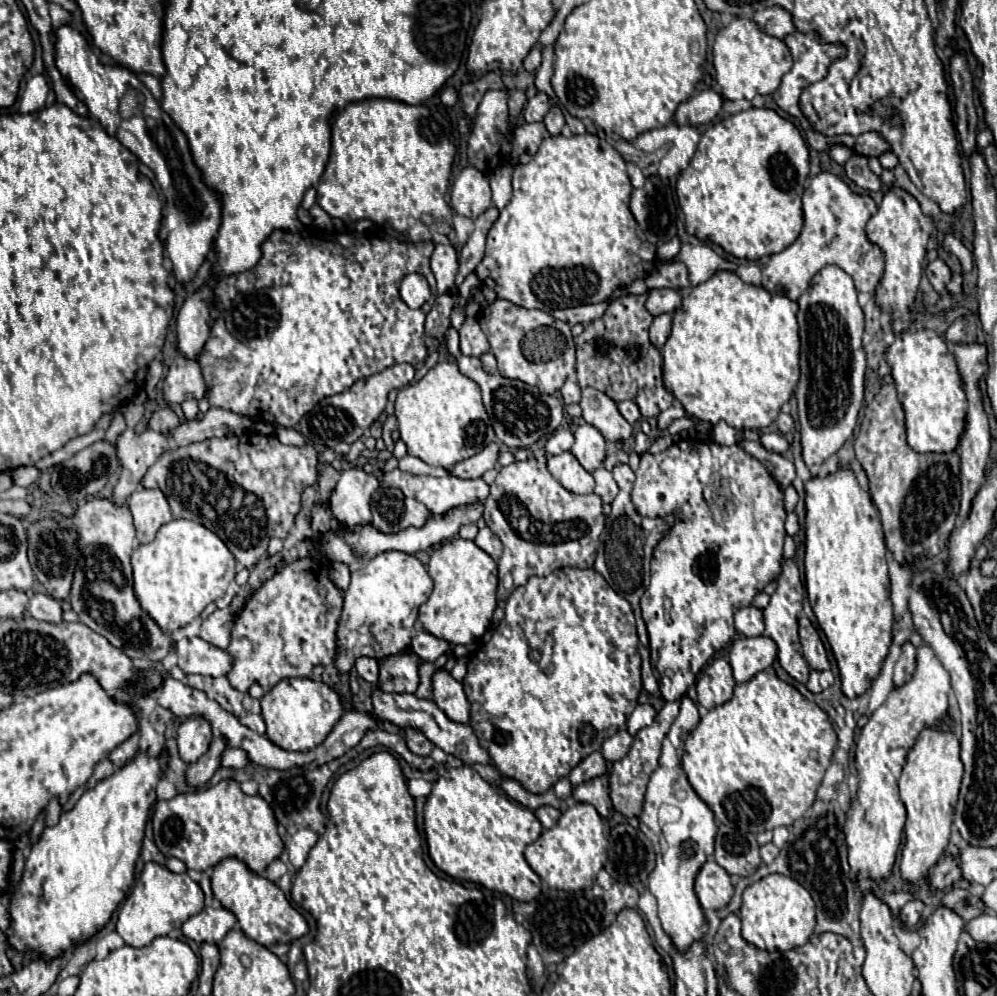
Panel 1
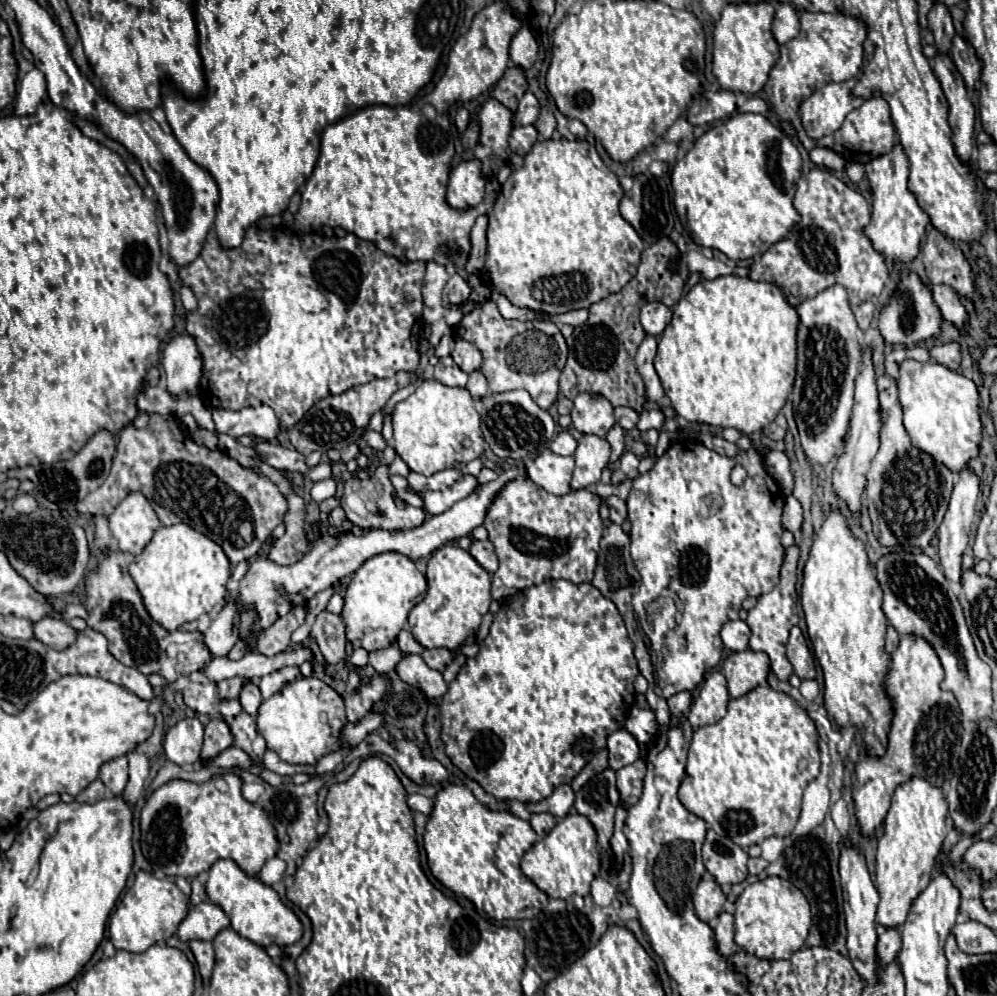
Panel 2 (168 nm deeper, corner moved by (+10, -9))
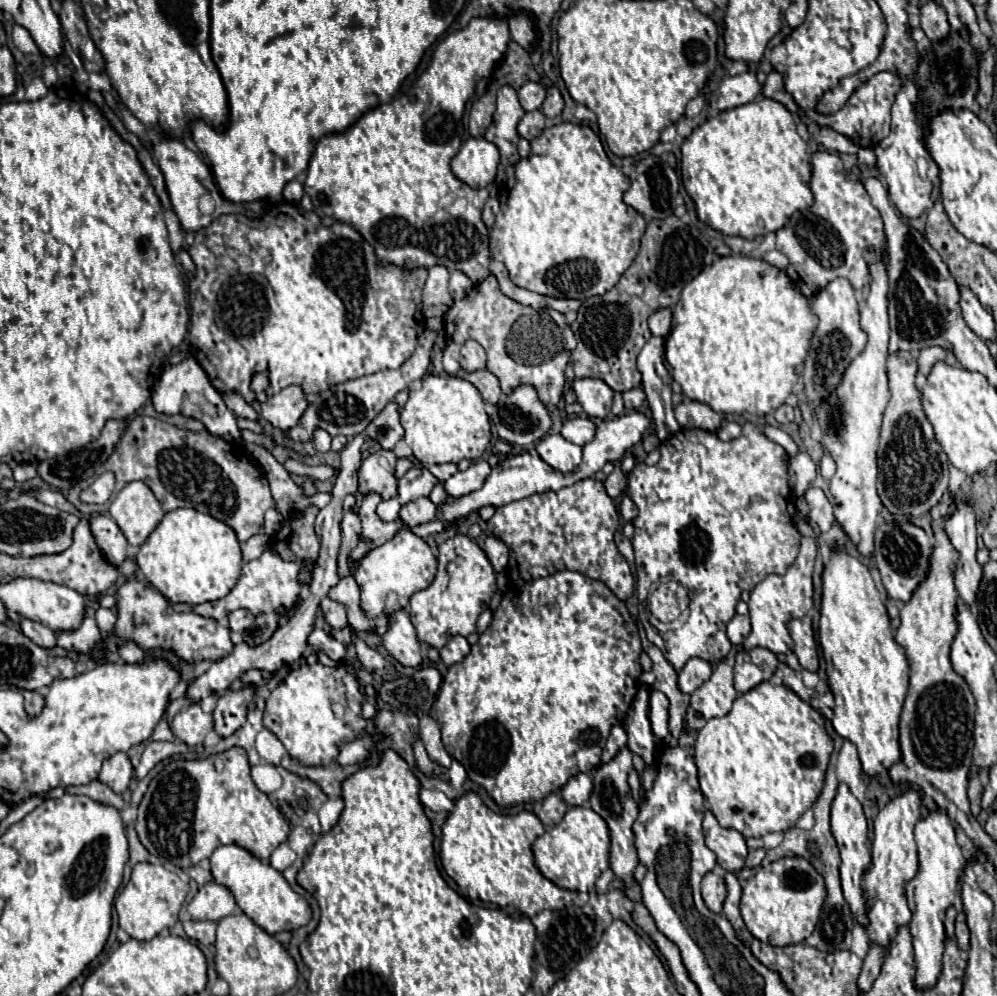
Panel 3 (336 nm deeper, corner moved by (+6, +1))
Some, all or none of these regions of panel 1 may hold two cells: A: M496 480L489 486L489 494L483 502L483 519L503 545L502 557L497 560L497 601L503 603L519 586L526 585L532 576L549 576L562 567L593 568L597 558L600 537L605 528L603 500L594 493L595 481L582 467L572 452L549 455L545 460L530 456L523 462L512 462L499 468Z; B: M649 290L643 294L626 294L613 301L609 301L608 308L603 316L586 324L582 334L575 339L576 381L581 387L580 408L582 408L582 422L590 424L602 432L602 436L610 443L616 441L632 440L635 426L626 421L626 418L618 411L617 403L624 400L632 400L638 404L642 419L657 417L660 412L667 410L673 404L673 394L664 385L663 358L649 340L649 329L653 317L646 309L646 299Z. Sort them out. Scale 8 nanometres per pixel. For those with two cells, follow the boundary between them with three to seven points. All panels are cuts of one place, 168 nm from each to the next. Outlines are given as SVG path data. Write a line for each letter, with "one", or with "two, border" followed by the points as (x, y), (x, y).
A: two, border (544, 460), (547, 471), (561, 485), (574, 493), (593, 493)
B: two, border (581, 389), (588, 385), (600, 389), (617, 402)

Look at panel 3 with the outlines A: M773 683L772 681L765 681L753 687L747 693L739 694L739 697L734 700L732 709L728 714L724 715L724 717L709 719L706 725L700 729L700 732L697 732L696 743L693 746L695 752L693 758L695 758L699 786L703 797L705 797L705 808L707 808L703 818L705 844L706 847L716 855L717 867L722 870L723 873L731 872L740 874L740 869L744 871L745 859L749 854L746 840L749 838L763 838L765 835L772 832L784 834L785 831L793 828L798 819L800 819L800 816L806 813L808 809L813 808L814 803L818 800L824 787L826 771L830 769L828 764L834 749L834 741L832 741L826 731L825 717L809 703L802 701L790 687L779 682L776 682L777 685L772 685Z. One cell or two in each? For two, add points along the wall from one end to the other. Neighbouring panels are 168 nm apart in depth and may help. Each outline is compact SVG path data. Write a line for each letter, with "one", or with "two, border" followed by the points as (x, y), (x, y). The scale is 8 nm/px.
A: two, border (707, 810), (711, 812), (722, 826), (737, 830), (745, 840)

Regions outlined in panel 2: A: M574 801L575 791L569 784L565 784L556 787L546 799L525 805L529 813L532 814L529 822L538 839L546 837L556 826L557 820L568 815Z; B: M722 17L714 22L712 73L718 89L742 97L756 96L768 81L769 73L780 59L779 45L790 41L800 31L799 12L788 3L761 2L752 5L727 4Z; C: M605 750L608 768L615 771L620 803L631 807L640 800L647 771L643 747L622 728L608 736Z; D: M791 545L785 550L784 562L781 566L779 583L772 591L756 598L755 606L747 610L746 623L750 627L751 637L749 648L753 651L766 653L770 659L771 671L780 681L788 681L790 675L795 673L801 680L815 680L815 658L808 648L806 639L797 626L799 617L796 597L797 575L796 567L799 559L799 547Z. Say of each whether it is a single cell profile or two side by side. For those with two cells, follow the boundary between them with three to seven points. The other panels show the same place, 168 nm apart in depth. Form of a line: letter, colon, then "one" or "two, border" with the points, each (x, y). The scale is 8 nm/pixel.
A: two, border (532, 814), (549, 812), (558, 818)
B: two, border (777, 4), (774, 7), (770, 30), (771, 35), (779, 44)
C: two, border (642, 751), (632, 762), (625, 764), (615, 772)
D: two, border (796, 626), (794, 625), (789, 630), (784, 648), (793, 672)

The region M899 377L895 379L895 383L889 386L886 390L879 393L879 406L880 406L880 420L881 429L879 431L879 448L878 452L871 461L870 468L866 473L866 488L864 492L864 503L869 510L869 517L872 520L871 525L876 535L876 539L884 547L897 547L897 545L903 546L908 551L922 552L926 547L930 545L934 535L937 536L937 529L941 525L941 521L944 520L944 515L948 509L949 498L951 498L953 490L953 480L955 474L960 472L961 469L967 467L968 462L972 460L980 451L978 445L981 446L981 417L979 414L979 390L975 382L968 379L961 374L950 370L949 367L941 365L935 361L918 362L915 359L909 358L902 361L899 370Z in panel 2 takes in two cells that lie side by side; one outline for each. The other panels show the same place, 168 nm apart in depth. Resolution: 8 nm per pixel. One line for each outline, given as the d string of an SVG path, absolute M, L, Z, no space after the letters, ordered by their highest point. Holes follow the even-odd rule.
M902 361L899 377L895 379L903 425L912 447L930 455L940 465L957 474L967 467L980 451L981 417L979 390L975 382L935 361Z
M897 384L879 393L881 429L878 452L866 473L864 503L869 510L876 539L884 547L903 546L922 552L930 545L944 520L953 490L955 473L940 465L930 455L912 447L903 425Z

